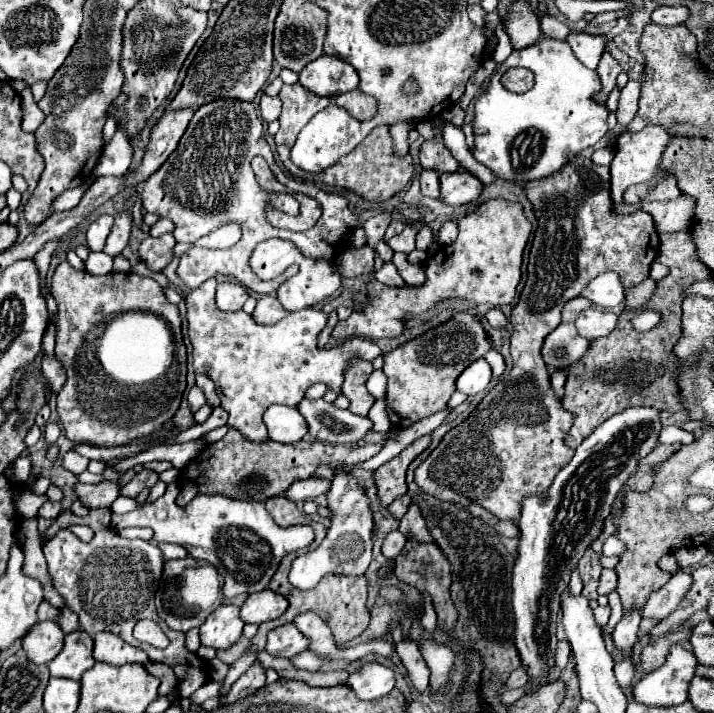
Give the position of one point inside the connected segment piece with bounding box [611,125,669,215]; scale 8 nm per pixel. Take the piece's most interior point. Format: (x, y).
(637, 155)

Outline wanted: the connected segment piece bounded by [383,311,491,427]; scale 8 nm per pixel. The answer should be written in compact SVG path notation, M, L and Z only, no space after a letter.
M457 311L449 321L433 327L431 331L425 331L423 335L399 345L397 349L385 353L385 365L383 371L389 379L387 385L387 413L395 427L411 427L413 423L441 411L447 407L447 401L455 393L455 381L457 377L477 359L481 359L491 349L491 343L487 339L485 329L477 321L477 317L469 311Z

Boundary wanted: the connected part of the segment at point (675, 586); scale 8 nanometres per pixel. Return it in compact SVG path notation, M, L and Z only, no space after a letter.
M685 571L673 573L669 583L661 591L655 591L653 599L649 599L649 603L645 603L643 617L665 619L669 615L669 611L677 609L681 599L687 595L691 583L693 583L693 579L689 573L685 573Z

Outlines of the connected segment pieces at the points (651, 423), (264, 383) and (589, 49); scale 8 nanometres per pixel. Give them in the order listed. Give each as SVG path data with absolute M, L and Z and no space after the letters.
M647 407L625 409L601 423L575 449L573 459L557 473L557 479L551 483L545 495L527 495L523 499L519 519L519 557L513 567L513 643L519 651L521 665L529 675L529 683L533 685L527 695L547 685L549 673L555 667L559 595L569 583L571 569L601 533L601 523L609 517L613 501L621 493L625 479L629 479L629 475L635 471L637 459L649 455L649 451L657 445L659 431L661 423L657 411Z
M176 243L173 261L169 267L165 267L163 273L185 295L195 373L207 373L215 381L217 391L227 397L223 399L223 409L229 413L227 425L231 429L237 429L245 439L253 443L265 443L269 439L263 423L263 413L271 403L297 405L303 399L307 387L319 381L327 383L331 391L339 393L345 377L345 367L349 367L355 359L373 361L377 355L381 355L377 343L365 337L345 339L331 351L319 349L317 335L323 331L327 315L317 309L291 313L269 327L253 323L253 317L245 311L223 313L215 305L215 277L207 279L197 289L185 289L179 275L175 275L180 257L189 247L188 244Z
M620 18L610 33L601 37L593 37L593 35L587 35L587 33L571 31L571 35L567 37L567 43L571 43L573 53L583 61L583 65L587 65L589 69L597 69L599 59L601 59L601 55L605 51L605 43L612 40L621 31L624 31L627 25L629 25L628 19Z

